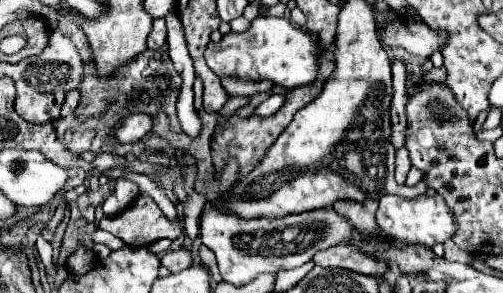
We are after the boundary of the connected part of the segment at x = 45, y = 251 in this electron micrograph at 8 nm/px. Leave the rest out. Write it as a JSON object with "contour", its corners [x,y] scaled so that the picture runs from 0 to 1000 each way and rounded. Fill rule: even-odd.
{"contour":[[[83,802],[74,812],[72,843],[78,860],[80,881],[83,884],[89,915],[93,915],[93,935],[97,942],[109,942],[109,901],[105,901],[105,853],[97,829],[83,812]]]}

